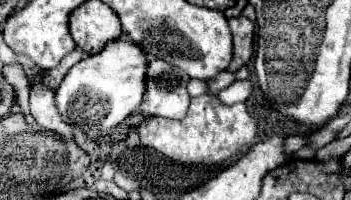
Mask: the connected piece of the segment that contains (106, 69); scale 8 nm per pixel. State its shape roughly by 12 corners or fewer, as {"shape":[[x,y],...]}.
{"shape":[[127,38],[55,92],[63,120],[115,128],[143,102],[147,54]]}

